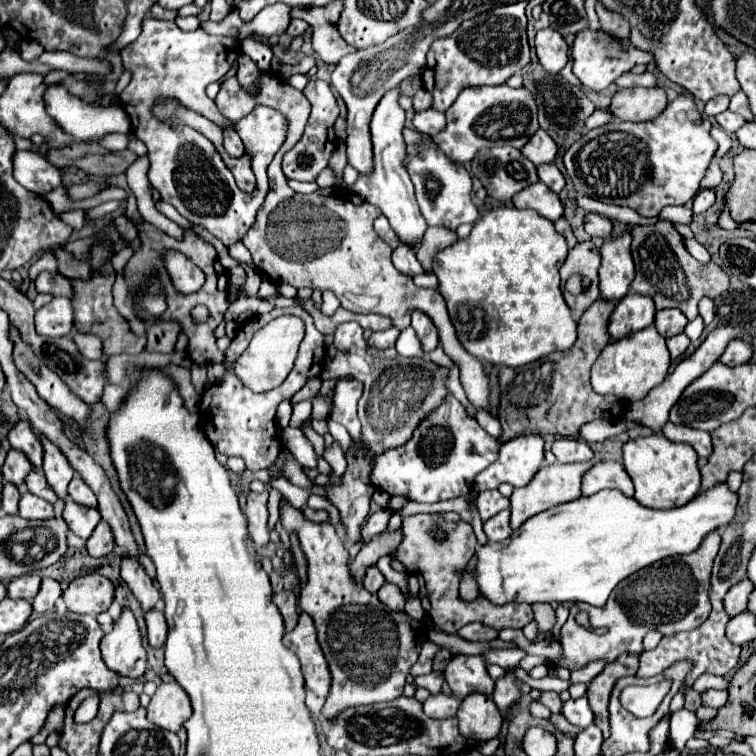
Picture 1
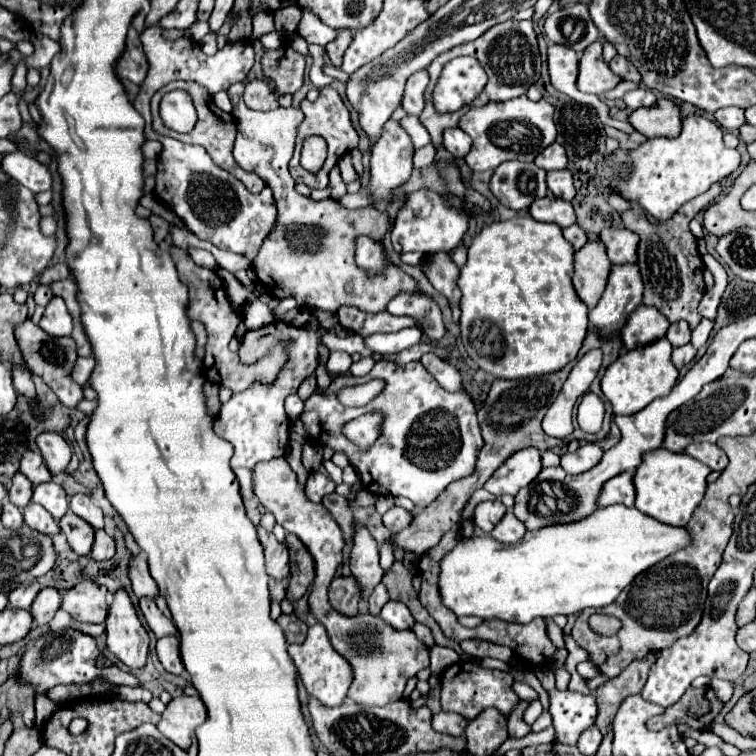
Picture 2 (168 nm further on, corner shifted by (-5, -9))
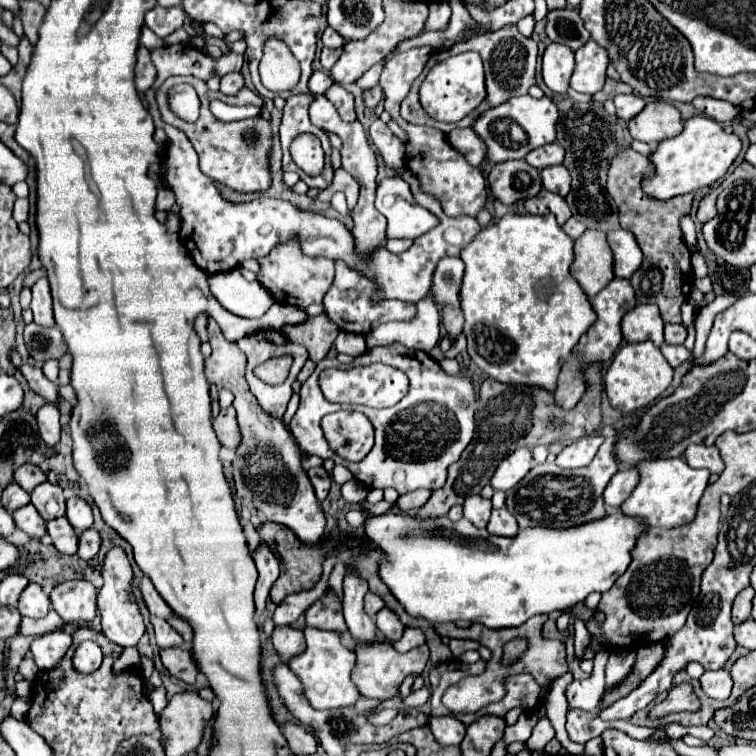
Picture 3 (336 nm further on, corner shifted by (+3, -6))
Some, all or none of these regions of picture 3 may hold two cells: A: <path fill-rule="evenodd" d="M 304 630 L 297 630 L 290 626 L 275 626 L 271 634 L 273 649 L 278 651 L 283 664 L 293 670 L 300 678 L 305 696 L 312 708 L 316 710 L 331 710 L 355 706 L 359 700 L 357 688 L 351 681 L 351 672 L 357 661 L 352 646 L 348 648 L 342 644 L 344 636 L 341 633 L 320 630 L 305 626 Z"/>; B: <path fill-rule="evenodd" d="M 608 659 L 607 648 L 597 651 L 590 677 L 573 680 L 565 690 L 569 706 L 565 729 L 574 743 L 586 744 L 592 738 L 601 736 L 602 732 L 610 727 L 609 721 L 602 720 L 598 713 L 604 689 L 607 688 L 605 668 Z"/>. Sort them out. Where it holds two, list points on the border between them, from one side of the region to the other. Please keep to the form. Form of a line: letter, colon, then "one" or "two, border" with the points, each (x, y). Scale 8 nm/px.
A: two, border (303, 631), (304, 649), (293, 655), (287, 661), (287, 665)
B: two, border (569, 709), (578, 708), (597, 712)

